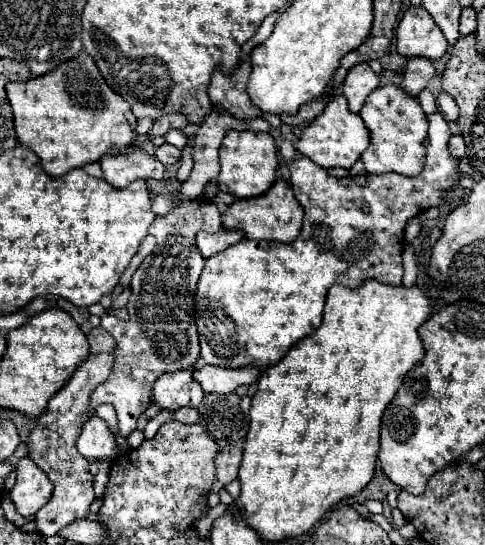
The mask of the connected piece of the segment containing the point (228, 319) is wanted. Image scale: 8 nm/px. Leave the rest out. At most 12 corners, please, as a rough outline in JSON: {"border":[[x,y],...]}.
{"border":[[427,114],[419,176],[289,162],[293,244],[205,262],[201,360],[277,364],[333,284],[399,286],[405,224],[457,186]]}

